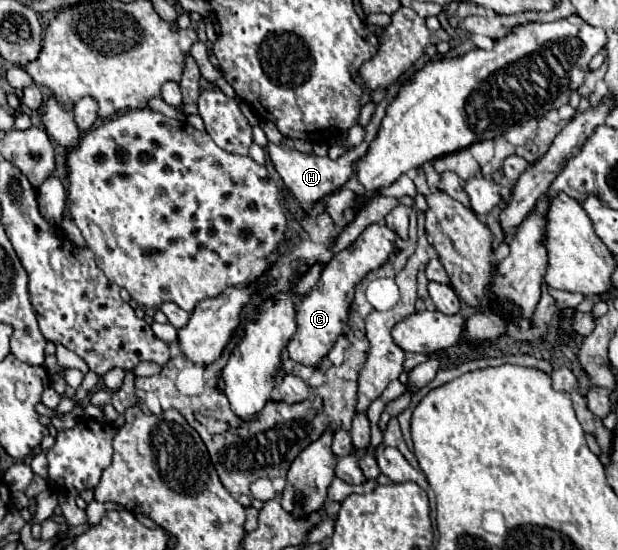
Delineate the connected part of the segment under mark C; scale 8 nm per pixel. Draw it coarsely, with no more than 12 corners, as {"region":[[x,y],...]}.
{"region":[[367,227],[297,309],[289,357],[317,367],[345,333],[357,283],[395,251]]}

